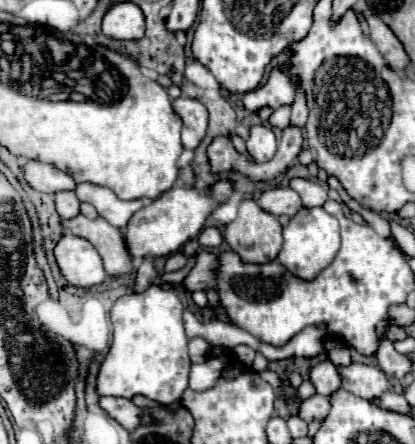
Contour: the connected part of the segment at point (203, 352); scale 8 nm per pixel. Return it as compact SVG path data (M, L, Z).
M194 337L194 339L190 339L188 349L190 349L190 359L194 363L204 363L208 357L208 351L210 351L210 343L202 337Z

